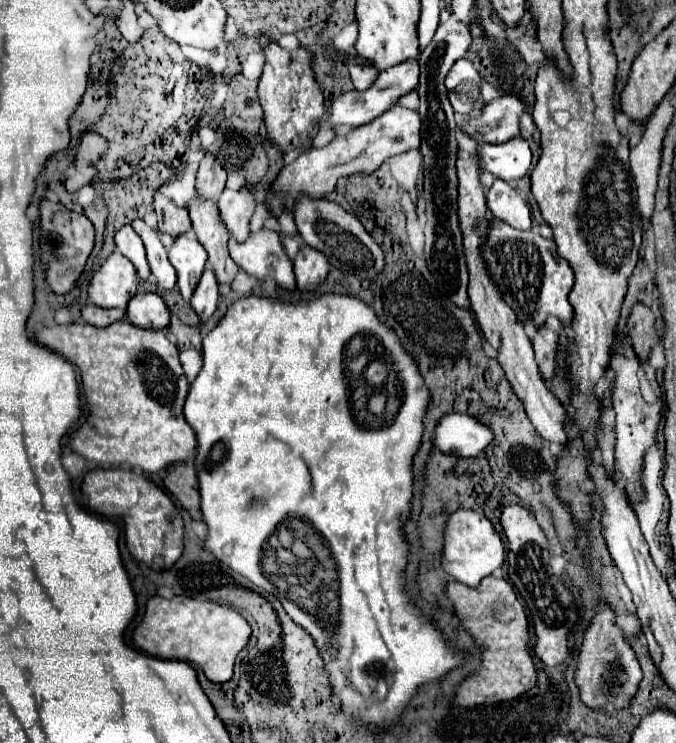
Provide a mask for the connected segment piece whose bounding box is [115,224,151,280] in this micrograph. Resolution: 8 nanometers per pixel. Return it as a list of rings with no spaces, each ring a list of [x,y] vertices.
[[[125,224],[117,234],[115,234],[115,244],[119,248],[119,252],[131,260],[131,264],[135,266],[137,270],[137,276],[141,280],[147,280],[149,278],[149,264],[147,264],[147,258],[145,258],[145,248],[143,248],[143,242],[141,238],[135,234],[135,230]]]

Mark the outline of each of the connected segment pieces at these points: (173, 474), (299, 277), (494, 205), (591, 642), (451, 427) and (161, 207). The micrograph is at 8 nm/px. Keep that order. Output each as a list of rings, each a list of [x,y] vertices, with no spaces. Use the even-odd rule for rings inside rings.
[[[177,462],[167,468],[167,476],[163,478],[165,488],[179,500],[179,504],[191,514],[191,518],[201,520],[199,512],[199,492],[195,480],[195,468],[191,462]]]
[[[305,246],[295,256],[293,270],[295,270],[297,288],[301,292],[311,292],[325,280],[327,272],[329,272],[329,262],[321,252]]]
[[[495,180],[495,184],[487,192],[487,206],[493,218],[519,230],[531,228],[531,210],[527,200],[507,182]]]
[[[599,600],[595,616],[585,630],[583,644],[579,648],[575,684],[579,688],[579,698],[585,706],[597,712],[619,712],[619,708],[627,708],[627,700],[635,696],[635,688],[639,688],[639,680],[643,672],[639,668],[639,660],[635,650],[627,644],[623,632],[615,624],[615,612],[603,600]]]
[[[457,412],[443,416],[433,432],[433,446],[453,456],[477,456],[491,440],[493,432],[489,426]]]
[[[161,192],[155,194],[155,212],[157,212],[157,218],[159,218],[159,232],[169,234],[171,238],[177,238],[177,236],[191,230],[189,212],[185,208],[175,206]]]

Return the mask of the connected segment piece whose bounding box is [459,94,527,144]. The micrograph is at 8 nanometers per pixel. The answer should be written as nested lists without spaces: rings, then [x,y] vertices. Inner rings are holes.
[[[507,94],[485,104],[483,114],[479,118],[465,116],[463,120],[459,120],[459,128],[477,140],[481,136],[481,126],[483,126],[485,142],[499,144],[519,136],[519,118],[525,112],[527,104],[519,96]]]

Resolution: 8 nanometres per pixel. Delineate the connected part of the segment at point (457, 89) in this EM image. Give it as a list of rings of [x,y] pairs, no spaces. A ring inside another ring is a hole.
[[[469,58],[457,60],[445,78],[453,110],[459,114],[469,114],[475,108],[481,108],[481,84],[483,74],[479,72],[479,68],[475,68],[475,64]]]

